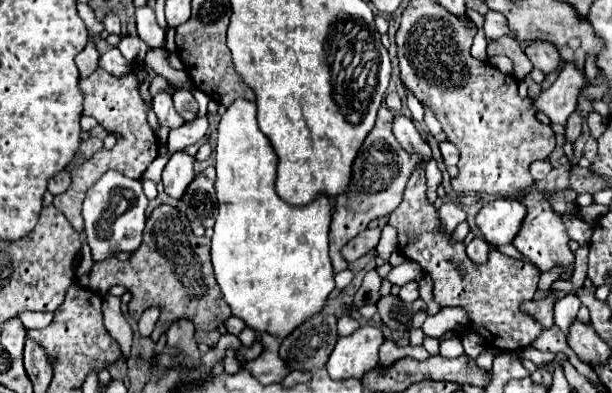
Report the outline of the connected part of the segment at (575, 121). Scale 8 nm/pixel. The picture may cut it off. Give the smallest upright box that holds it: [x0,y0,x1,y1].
[566,110,584,142]

